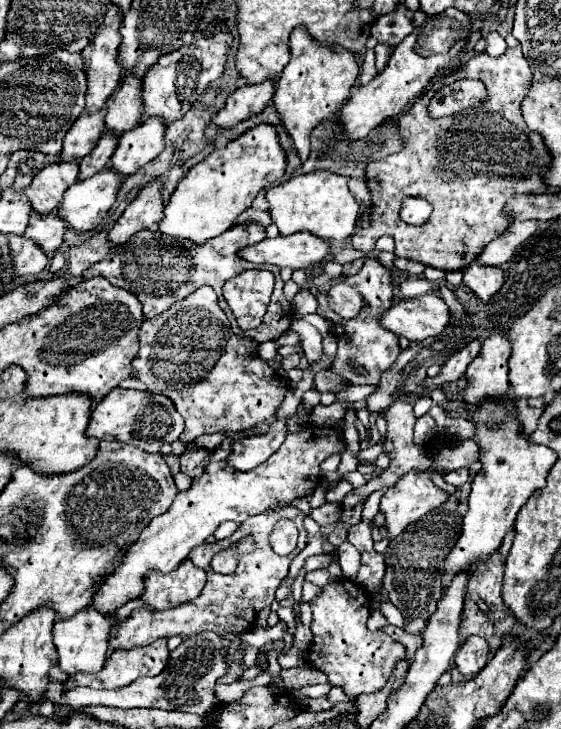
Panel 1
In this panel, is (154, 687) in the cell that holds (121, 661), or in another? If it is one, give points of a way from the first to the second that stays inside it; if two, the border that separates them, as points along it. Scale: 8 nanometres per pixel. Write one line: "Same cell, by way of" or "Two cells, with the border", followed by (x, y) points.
Two cells, with the border (74, 689), (88, 687), (91, 689), (117, 690), (118, 688), (128, 687), (138, 678), (157, 676), (166, 667), (169, 652)

